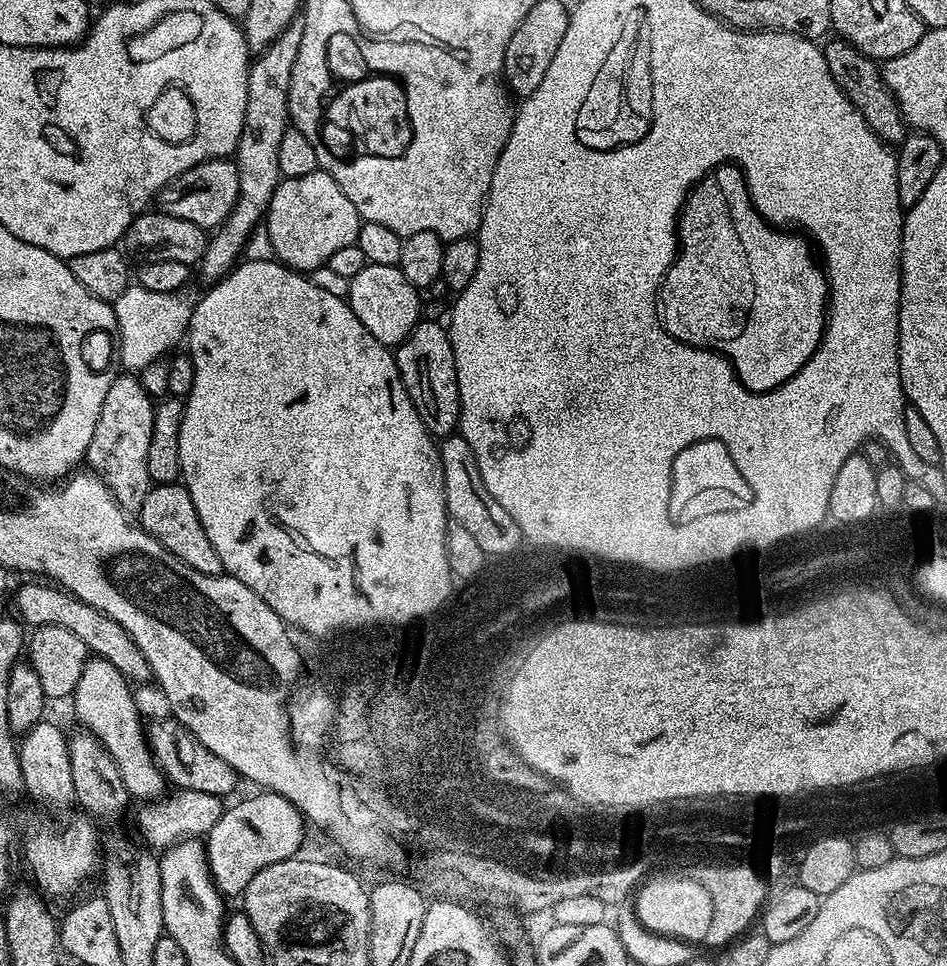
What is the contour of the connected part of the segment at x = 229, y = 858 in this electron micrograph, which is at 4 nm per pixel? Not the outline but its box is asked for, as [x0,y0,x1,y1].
[205,790,306,895]

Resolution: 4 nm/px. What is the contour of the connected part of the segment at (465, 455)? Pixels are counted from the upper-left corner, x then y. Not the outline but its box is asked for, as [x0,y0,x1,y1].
[438,434,517,557]

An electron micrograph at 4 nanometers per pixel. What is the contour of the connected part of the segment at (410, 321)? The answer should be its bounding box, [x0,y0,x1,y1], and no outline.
[348,263,422,346]

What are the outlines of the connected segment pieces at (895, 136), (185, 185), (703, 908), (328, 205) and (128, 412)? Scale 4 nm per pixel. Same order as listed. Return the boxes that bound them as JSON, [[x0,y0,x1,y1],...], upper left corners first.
[[822,38,906,146],[155,159,238,230],[634,874,712,942],[267,170,362,274],[86,375,154,510]]

